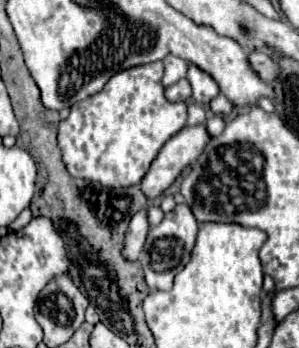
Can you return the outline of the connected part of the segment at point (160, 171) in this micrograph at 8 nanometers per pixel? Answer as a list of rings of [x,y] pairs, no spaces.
[[[194,125],[184,127],[180,133],[176,133],[172,139],[166,141],[156,161],[152,163],[150,171],[146,173],[144,181],[140,183],[148,201],[162,195],[176,181],[182,169],[200,157],[208,139],[210,133],[206,125]]]

